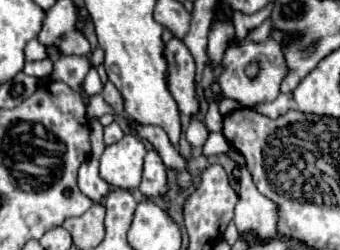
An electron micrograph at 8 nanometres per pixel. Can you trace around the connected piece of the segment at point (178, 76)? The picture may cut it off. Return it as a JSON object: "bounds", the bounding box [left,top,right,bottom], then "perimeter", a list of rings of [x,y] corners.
{"bounds":[166,37,200,117],"perimeter":[[[172,37],[166,43],[166,59],[170,65],[168,73],[168,89],[178,103],[180,113],[188,117],[196,117],[200,113],[200,103],[196,97],[196,83],[194,83],[194,57],[190,55],[188,47],[182,39]]]}

